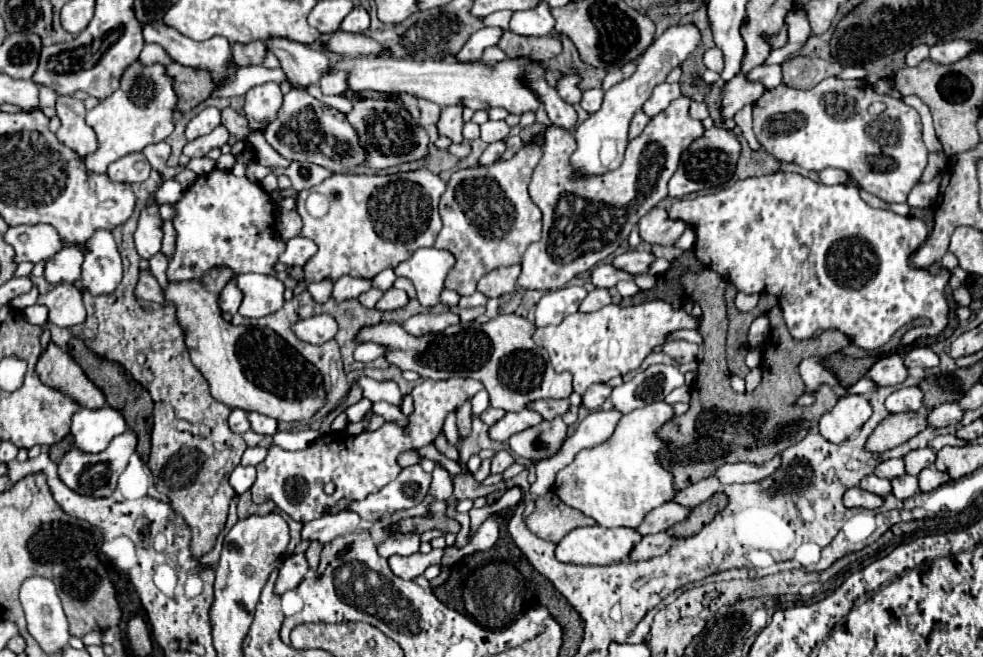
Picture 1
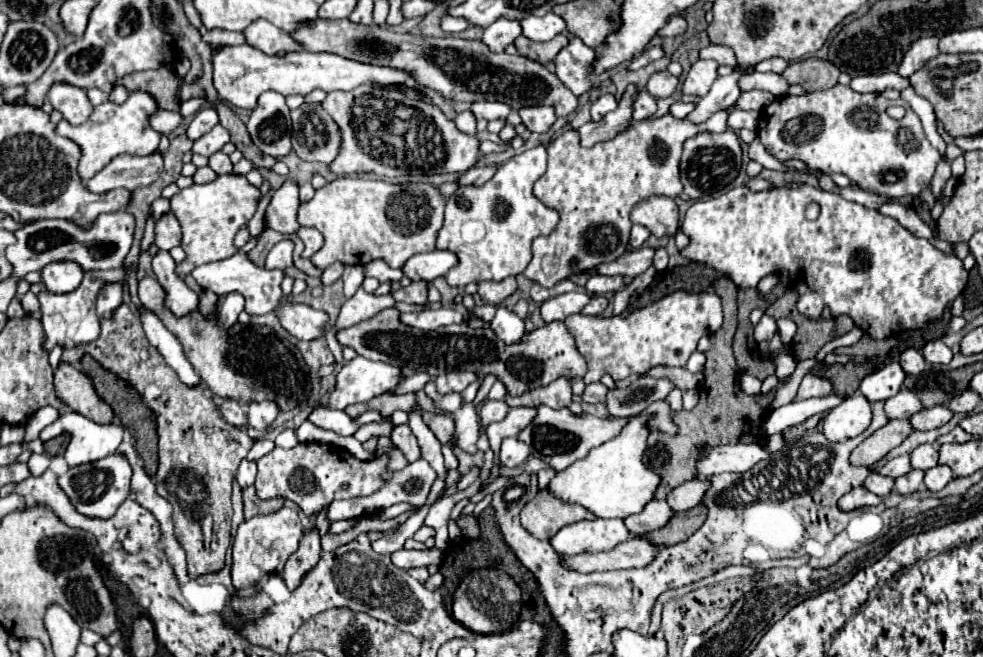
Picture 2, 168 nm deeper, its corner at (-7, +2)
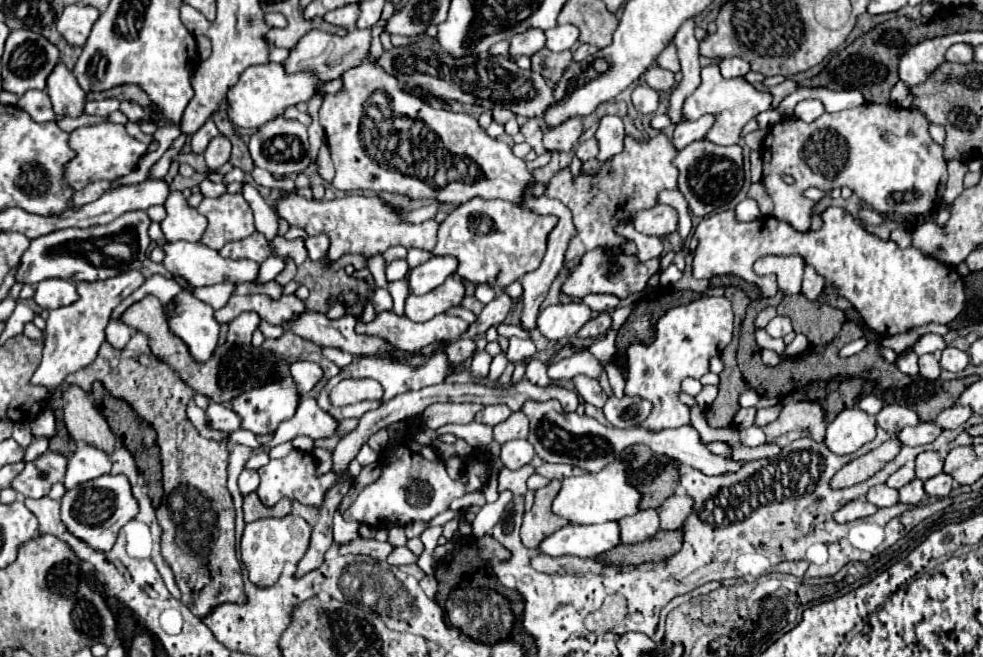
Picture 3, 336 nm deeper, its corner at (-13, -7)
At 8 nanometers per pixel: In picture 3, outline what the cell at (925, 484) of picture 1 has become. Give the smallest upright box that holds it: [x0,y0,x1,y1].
[924,473,954,497]

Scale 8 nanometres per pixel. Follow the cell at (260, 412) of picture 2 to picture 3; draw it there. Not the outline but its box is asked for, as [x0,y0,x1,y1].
[232,361,298,435]

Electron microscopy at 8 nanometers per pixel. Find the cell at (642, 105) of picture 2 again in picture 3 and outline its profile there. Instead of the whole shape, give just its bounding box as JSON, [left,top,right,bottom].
[632,83,658,115]

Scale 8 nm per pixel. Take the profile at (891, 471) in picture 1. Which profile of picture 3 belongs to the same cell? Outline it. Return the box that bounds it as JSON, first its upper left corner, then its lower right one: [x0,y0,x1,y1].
[886,463,914,489]

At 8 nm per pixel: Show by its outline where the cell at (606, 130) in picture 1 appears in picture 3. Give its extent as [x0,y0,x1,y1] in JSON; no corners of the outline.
[576,137,598,161]

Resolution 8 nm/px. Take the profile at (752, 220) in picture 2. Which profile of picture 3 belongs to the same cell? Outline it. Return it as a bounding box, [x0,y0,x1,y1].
[692,207,966,335]

